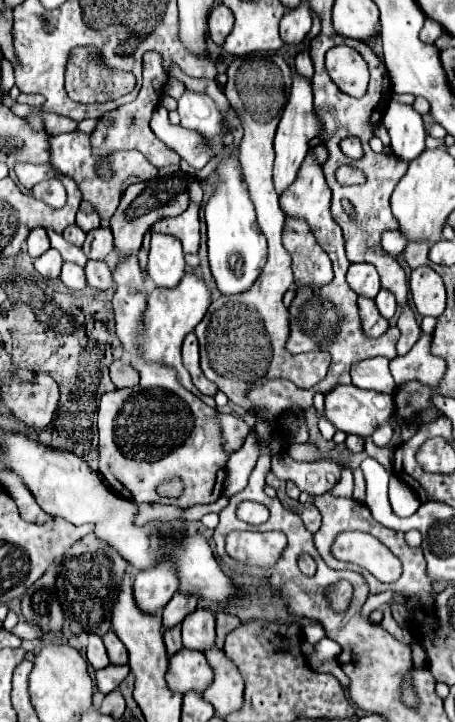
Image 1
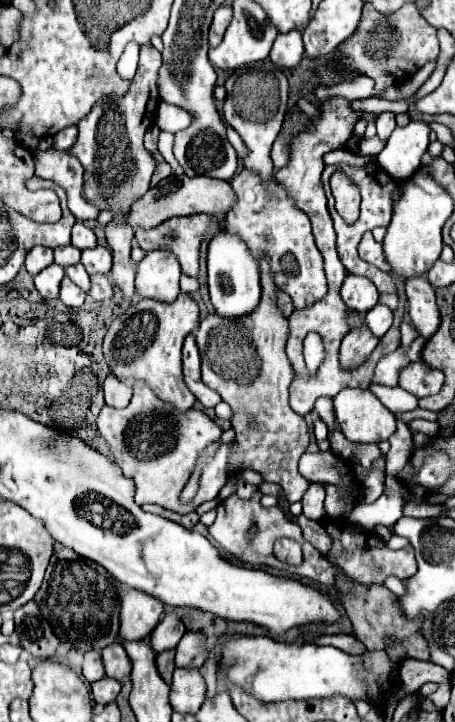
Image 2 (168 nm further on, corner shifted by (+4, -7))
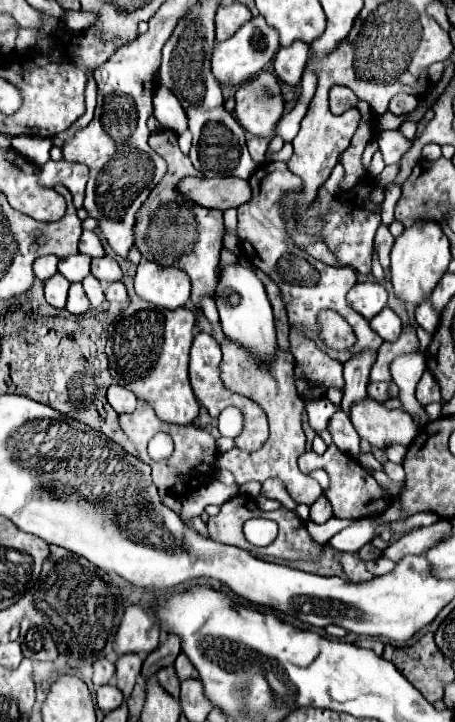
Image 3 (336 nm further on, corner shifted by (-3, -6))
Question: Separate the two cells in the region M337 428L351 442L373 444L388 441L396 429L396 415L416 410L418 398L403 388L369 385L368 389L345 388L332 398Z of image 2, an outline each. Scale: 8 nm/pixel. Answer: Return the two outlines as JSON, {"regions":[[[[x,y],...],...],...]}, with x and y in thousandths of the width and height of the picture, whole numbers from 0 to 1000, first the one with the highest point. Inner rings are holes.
{"regions":[[[[835,532],[811,533],[811,540],[820,547],[833,551],[833,555],[862,571],[864,575],[877,575],[886,571],[914,568],[919,564],[919,551],[886,537],[873,535],[851,536]]],[[[758,537],[730,551],[741,593],[771,612],[820,615],[853,611],[870,594],[870,575],[820,547],[811,539]]]]}

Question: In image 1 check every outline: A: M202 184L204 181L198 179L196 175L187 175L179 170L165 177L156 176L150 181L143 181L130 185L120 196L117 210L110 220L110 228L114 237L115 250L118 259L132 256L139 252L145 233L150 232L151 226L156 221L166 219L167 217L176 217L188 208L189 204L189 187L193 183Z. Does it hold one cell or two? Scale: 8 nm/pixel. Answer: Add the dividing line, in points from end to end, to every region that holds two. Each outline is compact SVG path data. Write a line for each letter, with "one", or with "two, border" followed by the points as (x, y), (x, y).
A: one

